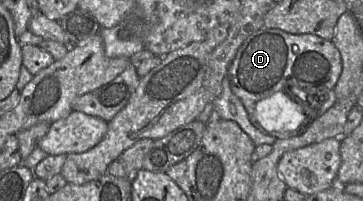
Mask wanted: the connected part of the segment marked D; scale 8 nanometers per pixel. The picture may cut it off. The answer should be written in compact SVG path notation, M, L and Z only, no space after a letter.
M262 27L240 45L228 68L227 78L231 91L242 102L253 124L258 101L283 92L303 110L302 94L311 90L334 89L341 71L341 55L331 40L313 34L293 35L280 29Z

